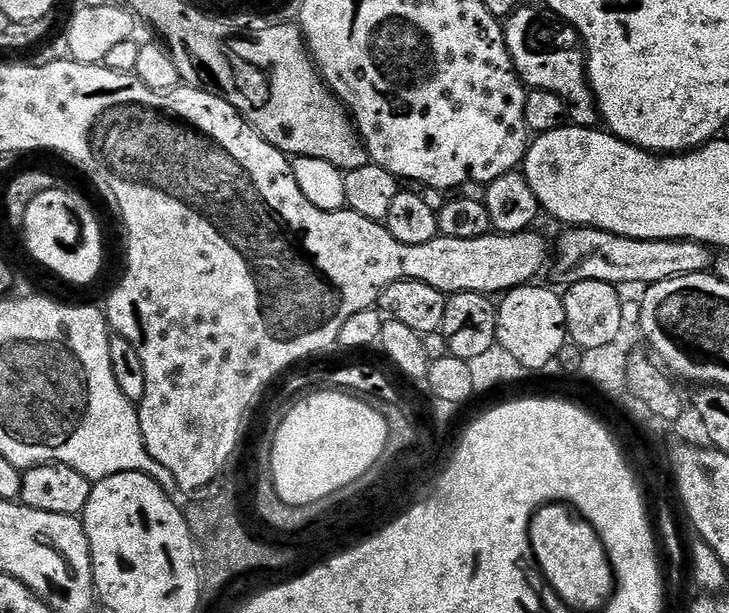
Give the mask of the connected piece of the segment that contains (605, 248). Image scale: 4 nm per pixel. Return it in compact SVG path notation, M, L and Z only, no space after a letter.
M572 226L564 230L556 244L554 240L554 263L551 268L564 286L587 280L615 286L647 286L666 282L670 278L706 272L713 264L713 249L696 240L635 240L613 232L604 232L600 228Z

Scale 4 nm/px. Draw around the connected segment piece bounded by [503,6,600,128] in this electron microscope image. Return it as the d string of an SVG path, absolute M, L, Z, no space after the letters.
M519 7L503 21L504 37L516 75L532 90L550 90L558 94L568 111L569 121L578 128L595 128L600 120L592 87L588 84L586 52L583 47L571 48L568 44L539 44L536 36L548 36L552 28L544 24L541 13L534 8Z

